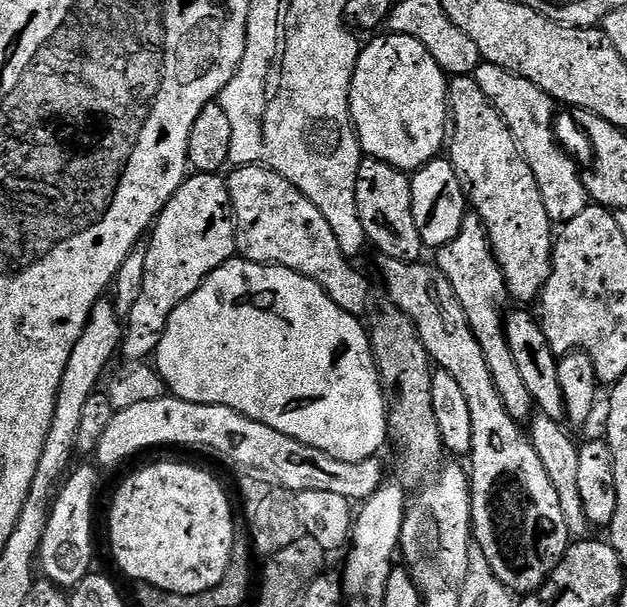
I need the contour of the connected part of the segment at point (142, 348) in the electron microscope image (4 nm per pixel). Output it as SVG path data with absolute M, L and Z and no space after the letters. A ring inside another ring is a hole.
M217 173L190 174L161 210L148 236L143 293L139 293L135 309L127 316L123 355L133 359L129 361L145 361L148 355L156 356L171 313L199 289L211 272L236 255L237 225L233 221L228 182Z

